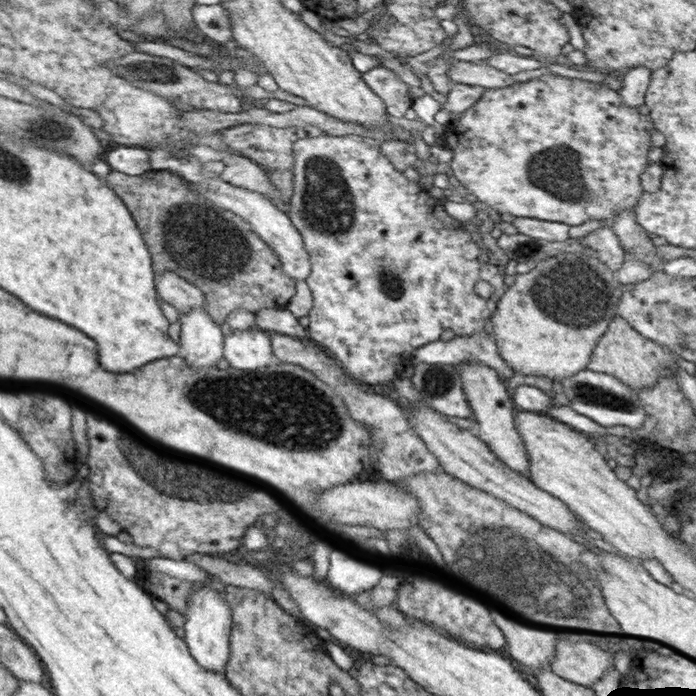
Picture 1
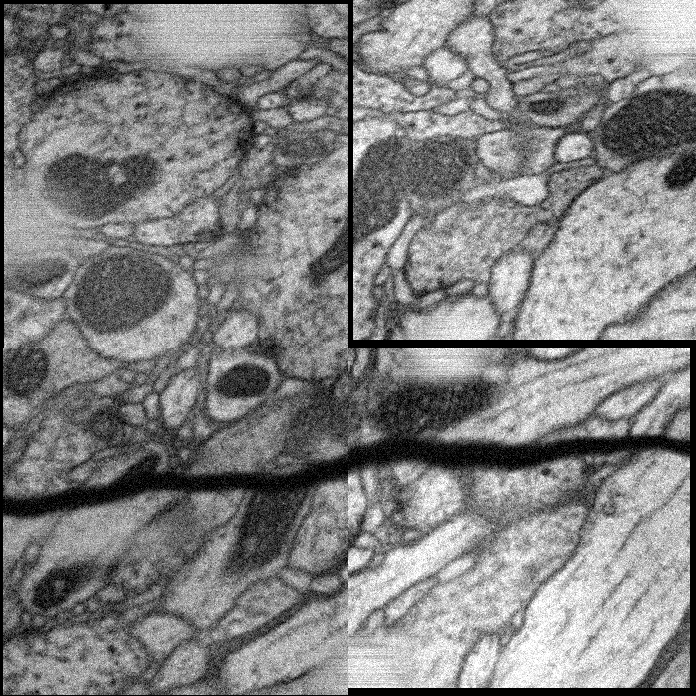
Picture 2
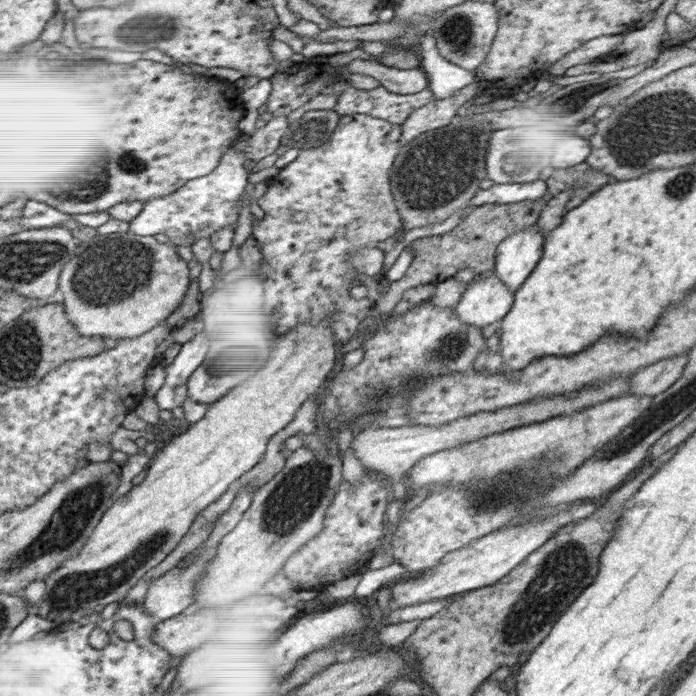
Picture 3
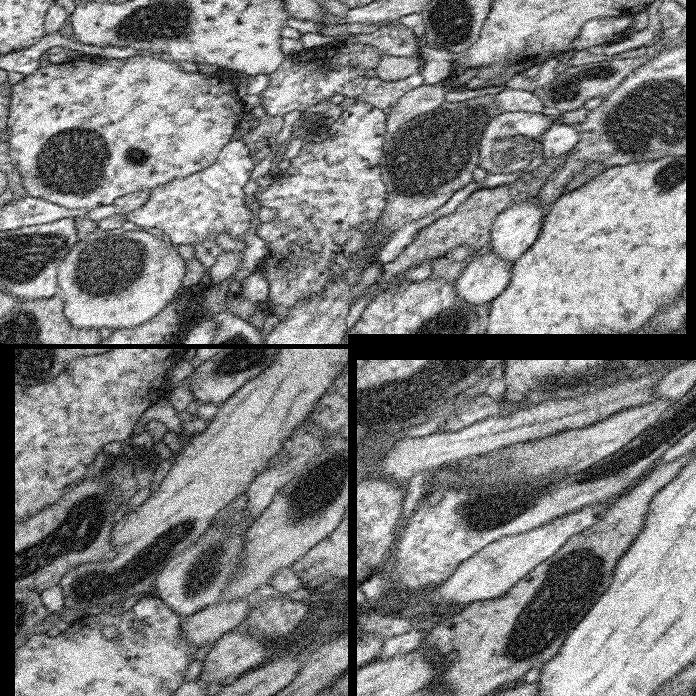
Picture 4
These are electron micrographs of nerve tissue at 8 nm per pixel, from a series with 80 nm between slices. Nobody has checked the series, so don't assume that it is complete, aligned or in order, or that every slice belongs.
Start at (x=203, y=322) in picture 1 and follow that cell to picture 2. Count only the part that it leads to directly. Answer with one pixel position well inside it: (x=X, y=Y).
(x=511, y=278)

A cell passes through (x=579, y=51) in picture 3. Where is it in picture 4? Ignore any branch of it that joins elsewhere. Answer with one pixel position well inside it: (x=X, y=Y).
(x=599, y=32)

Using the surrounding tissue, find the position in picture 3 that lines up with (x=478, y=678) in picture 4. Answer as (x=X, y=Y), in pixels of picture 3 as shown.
(x=470, y=667)

